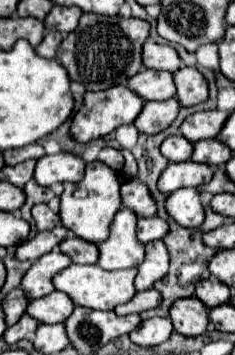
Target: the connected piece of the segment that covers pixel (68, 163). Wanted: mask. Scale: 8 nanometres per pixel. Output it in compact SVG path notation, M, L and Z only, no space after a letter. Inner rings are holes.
M74 153L44 155L36 163L34 179L36 179L38 185L44 185L44 187L50 187L56 181L76 183L76 181L80 181L84 177L84 169L86 169L84 159L74 155Z

